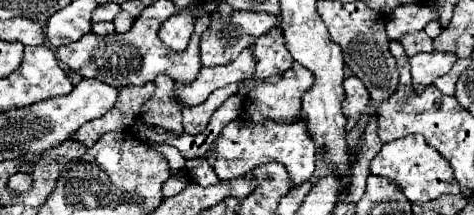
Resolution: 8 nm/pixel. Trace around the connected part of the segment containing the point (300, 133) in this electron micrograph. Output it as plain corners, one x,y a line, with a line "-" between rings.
241,114
223,126
219,138
211,144
209,150
215,150
215,154
217,154
213,170
219,176
219,180
243,176
249,170
273,160
273,162
281,162
287,168
293,186
301,184
313,176
315,154
317,154
317,148
313,146
313,140
307,134
307,116
305,114
301,114
301,118
297,122
289,122
289,124
275,122
271,118
261,124
255,124
251,118

